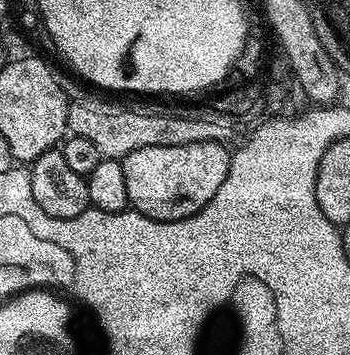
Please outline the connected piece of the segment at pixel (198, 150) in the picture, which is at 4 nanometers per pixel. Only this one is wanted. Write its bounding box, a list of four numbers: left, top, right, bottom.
[121,142,232,222]

